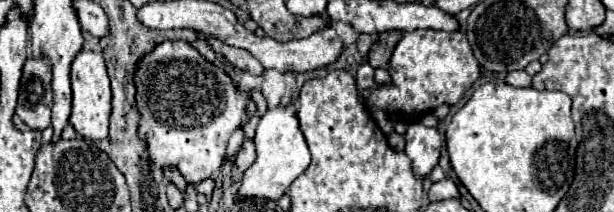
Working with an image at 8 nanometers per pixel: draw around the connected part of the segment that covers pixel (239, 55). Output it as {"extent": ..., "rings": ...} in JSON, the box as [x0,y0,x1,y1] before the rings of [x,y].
{"extent":[206,39,264,75],"rings":[[[206,39],[208,45],[216,51],[216,53],[222,53],[234,67],[238,69],[244,69],[252,75],[262,75],[264,73],[264,67],[260,65],[260,61],[256,61],[256,57],[252,57],[248,51],[244,49],[236,49],[236,47],[230,47],[218,39]]]}

